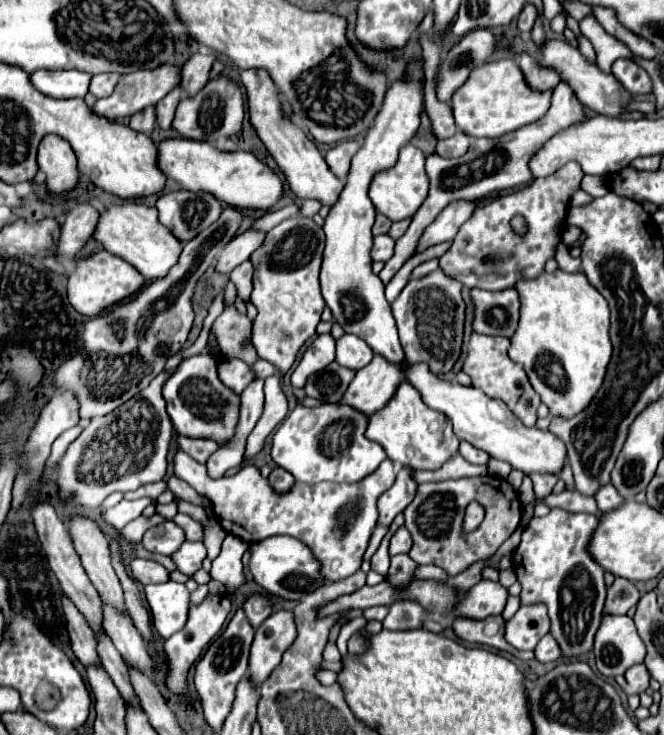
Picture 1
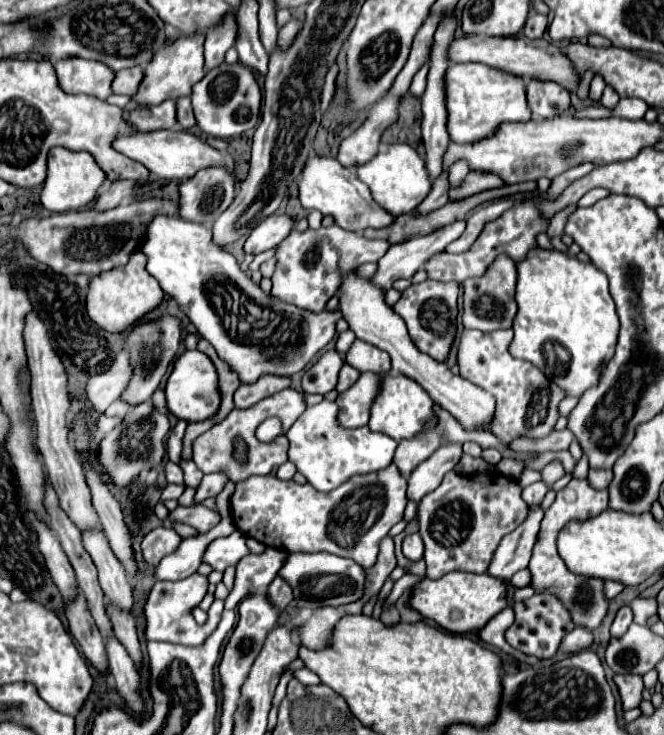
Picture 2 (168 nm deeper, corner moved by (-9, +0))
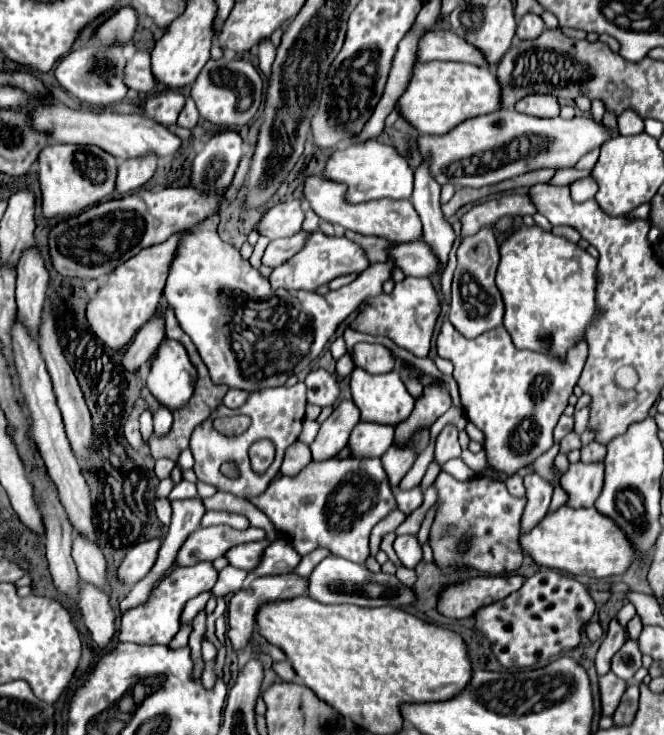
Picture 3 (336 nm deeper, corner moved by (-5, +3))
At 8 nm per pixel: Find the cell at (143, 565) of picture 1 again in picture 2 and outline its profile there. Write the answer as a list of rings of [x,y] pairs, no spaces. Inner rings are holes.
[[[219,503],[219,511],[221,511],[221,523],[217,525],[217,529],[211,529],[207,533],[201,533],[199,537],[189,537],[189,539],[183,539],[181,545],[177,547],[177,551],[173,551],[171,555],[163,557],[159,567],[155,569],[155,577],[157,579],[163,579],[163,581],[179,581],[179,579],[185,579],[189,575],[193,575],[199,565],[203,563],[203,553],[205,553],[205,547],[209,547],[209,543],[213,539],[219,539],[219,537],[227,537],[235,531],[233,527],[233,515],[229,511],[227,505]]]

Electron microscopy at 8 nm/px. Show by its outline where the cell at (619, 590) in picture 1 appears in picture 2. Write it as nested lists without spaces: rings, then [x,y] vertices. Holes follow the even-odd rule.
[[[621,607],[621,609],[617,611],[617,617],[615,617],[613,625],[611,625],[611,637],[617,639],[617,637],[625,635],[625,631],[627,631],[629,625],[631,625],[631,621],[633,621],[631,609],[629,609],[629,607]]]

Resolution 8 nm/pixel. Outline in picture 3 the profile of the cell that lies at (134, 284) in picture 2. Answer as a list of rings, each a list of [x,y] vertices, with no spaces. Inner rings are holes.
[[[179,234],[171,236],[169,240],[149,246],[139,252],[139,256],[129,258],[125,264],[119,264],[109,276],[107,284],[103,284],[95,298],[89,300],[87,304],[87,320],[97,334],[97,338],[113,348],[119,350],[125,344],[131,342],[135,332],[149,320],[149,316],[155,314],[159,306],[159,298],[165,286],[165,276],[167,276],[167,266],[169,260],[175,256],[175,246],[179,242]]]

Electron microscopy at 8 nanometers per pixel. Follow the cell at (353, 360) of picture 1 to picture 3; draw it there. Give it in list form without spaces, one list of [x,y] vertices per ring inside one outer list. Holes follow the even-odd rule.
[[[361,342],[351,350],[351,358],[357,368],[363,368],[369,374],[385,374],[395,368],[391,350],[381,344]]]

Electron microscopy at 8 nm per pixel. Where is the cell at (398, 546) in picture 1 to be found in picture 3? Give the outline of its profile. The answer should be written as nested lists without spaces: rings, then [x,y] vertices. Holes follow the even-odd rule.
[[[409,534],[407,536],[397,536],[393,548],[395,548],[395,552],[397,552],[397,556],[399,556],[399,560],[405,568],[415,568],[419,564],[421,546],[417,542],[417,536],[409,536]]]

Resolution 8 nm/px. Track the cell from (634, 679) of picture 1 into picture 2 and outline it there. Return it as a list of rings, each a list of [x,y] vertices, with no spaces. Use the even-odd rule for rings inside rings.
[[[615,675],[615,685],[621,695],[623,711],[629,711],[639,705],[641,691],[643,691],[643,679],[641,675]]]

